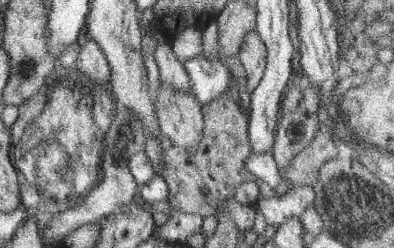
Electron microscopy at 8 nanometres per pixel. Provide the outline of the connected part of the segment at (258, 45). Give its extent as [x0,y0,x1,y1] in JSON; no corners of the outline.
[238,28,267,93]

